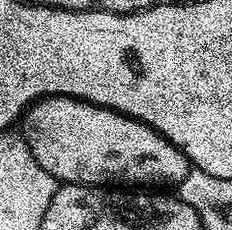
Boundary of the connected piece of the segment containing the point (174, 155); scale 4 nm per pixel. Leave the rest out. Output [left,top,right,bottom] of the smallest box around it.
[24,95,192,189]

